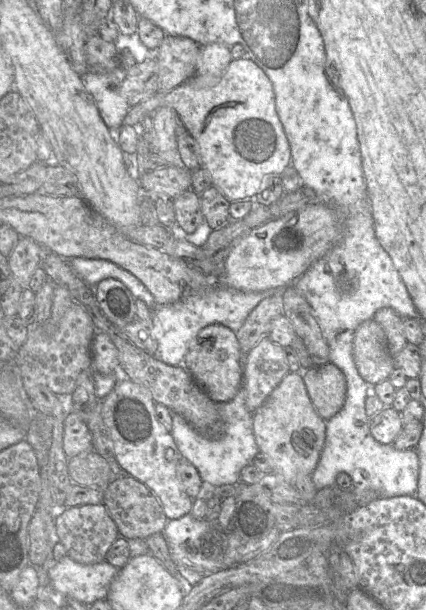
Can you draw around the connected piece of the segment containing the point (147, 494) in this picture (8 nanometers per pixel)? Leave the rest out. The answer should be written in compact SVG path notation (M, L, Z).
M129 475L112 479L103 489L103 504L113 519L119 535L126 539L146 539L153 533L162 532L168 518L161 503L144 483Z

